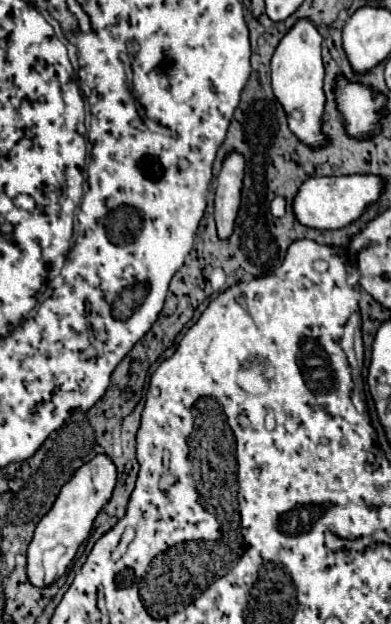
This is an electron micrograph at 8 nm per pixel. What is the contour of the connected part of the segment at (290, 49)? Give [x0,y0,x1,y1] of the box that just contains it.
[271,20,327,150]

